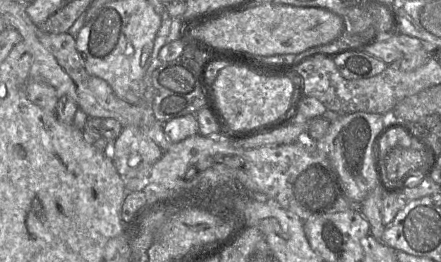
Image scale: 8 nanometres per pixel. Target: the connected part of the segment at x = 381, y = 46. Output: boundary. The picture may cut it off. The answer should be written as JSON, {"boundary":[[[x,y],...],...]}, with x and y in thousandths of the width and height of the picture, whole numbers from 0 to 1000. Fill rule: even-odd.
{"boundary":[[[893,118],[887,141],[862,141],[834,168],[823,191],[871,233],[878,248],[909,225],[921,206],[937,202],[961,179],[961,164],[941,141],[932,141]]]}

